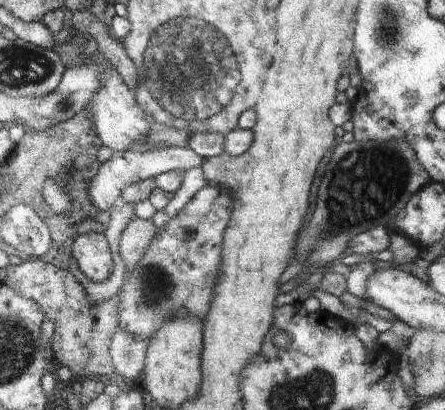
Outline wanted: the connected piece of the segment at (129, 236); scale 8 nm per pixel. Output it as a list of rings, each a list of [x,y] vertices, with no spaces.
[[[133,218],[125,231],[120,235],[119,255],[127,267],[126,271],[133,269],[137,261],[145,255],[149,245],[156,235],[152,219]]]

